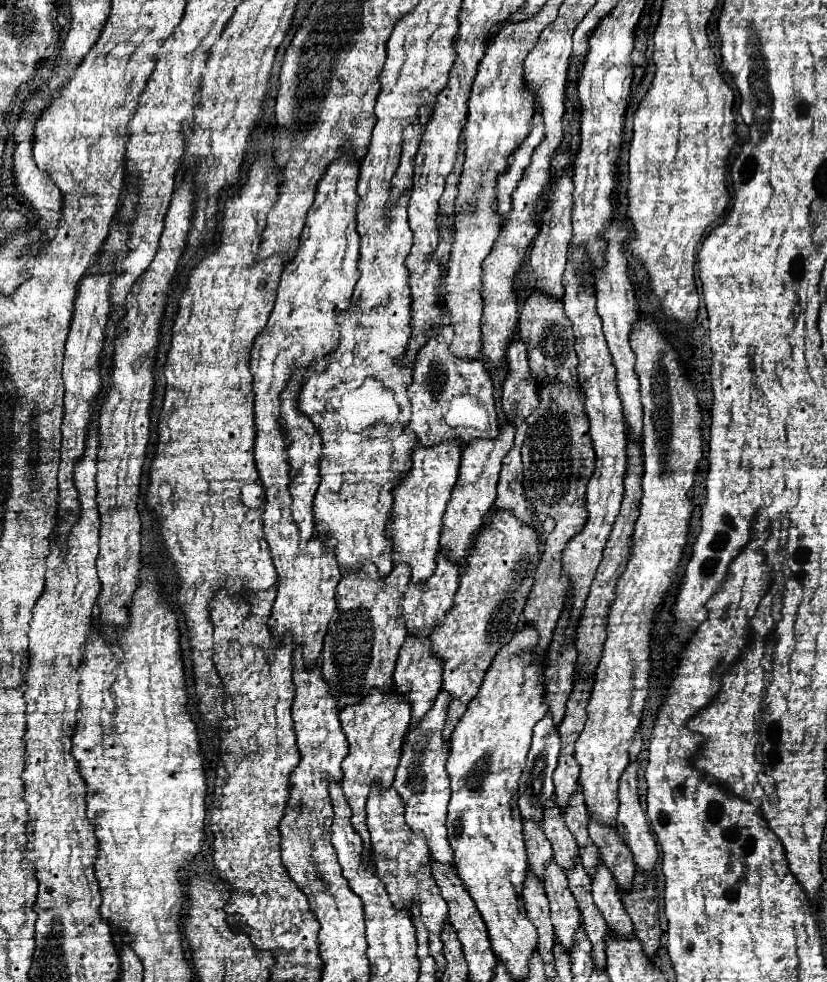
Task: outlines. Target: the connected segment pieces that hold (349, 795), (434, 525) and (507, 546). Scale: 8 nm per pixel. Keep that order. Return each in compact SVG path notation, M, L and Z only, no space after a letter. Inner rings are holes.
M373 691L365 697L365 703L359 703L359 707L345 707L345 711L339 715L343 733L349 743L349 755L343 759L343 795L353 811L351 825L363 839L363 863L367 863L369 857L369 831L365 827L365 803L373 787L385 791L393 785L393 775L401 757L403 739L409 727L409 703L405 699L397 699L393 691L385 695L383 691Z
M453 439L443 441L439 445L433 445L433 447L417 445L411 453L411 469L399 477L399 483L391 491L393 509L391 509L391 515L387 519L385 537L391 541L391 559L393 559L393 563L407 563L411 567L411 583L415 583L415 585L427 583L429 577L435 571L441 517L445 513L445 505L449 501L451 489L453 489L453 485L457 481L457 473L459 473L459 461L461 461L461 447L459 445L461 445L461 441L453 443Z
M495 513L481 535L477 535L477 543L469 553L449 615L429 637L431 653L443 661L441 689L451 697L443 731L445 745L449 745L451 733L463 717L469 701L477 695L493 657L513 639L519 621L523 621L523 605L541 557L539 545L541 541L537 541L531 527L523 525L509 513Z

